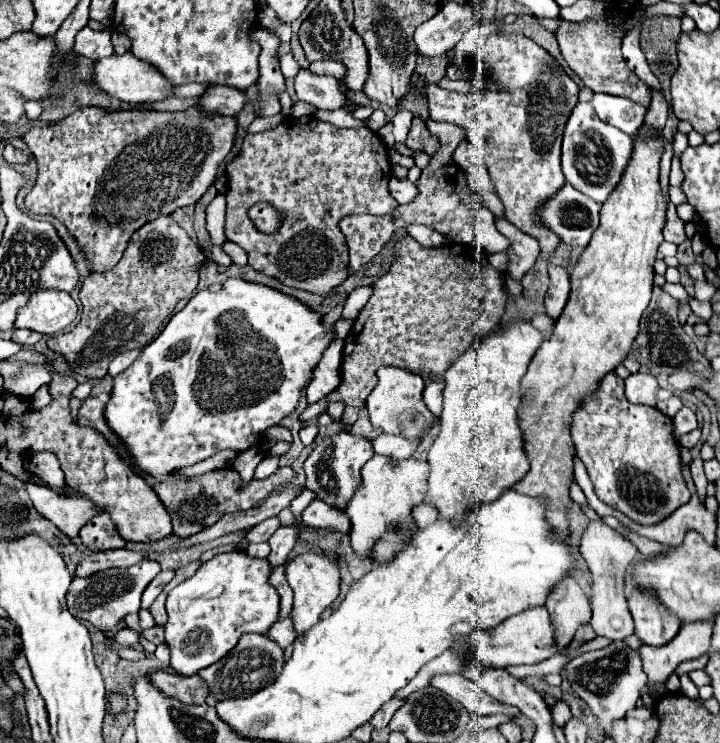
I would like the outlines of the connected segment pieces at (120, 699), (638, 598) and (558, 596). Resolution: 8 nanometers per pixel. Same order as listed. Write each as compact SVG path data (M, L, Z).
M110 693L108 695L108 703L110 703L110 715L116 719L124 709L126 709L126 699L122 693Z
M638 591L630 593L628 607L634 619L634 635L644 645L660 647L670 643L680 631L680 619L648 595L640 595Z
M566 579L552 589L546 609L556 631L556 653L564 653L572 643L576 629L584 623L590 623L592 611L588 595L574 579Z

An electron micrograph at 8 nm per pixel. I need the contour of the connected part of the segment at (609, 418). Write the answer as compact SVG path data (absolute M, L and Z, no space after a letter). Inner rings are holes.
M608 373L598 383L598 389L580 403L580 407L574 413L570 433L578 457L584 461L586 469L590 471L590 479L598 499L622 511L632 521L640 525L656 525L666 517L670 517L678 507L690 501L690 491L680 471L682 461L676 445L678 441L674 439L672 419L668 421L656 407L630 403L624 395L624 381L614 373Z

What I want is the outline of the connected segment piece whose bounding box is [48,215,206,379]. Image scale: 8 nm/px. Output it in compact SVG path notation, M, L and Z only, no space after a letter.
M168 217L154 219L136 231L116 267L108 269L108 273L90 273L82 287L80 287L80 301L82 301L82 319L74 327L74 331L64 333L60 337L50 337L48 347L56 353L62 353L72 369L78 375L88 379L102 379L108 373L108 365L114 359L114 353L120 349L144 349L152 343L152 339L166 327L170 321L174 307L180 299L192 297L198 285L196 267L206 259L204 251L198 243L194 243L186 231Z

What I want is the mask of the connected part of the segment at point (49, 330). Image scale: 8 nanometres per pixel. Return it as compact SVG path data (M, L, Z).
M36 291L30 301L18 309L16 327L32 329L44 335L56 335L76 319L76 303L66 291Z

